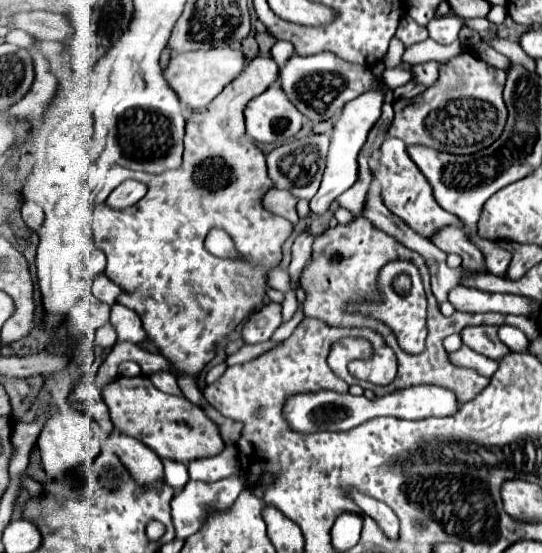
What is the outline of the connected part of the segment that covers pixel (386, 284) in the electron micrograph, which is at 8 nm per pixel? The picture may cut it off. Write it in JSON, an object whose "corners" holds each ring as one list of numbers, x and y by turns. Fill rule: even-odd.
{"corners":[[393,261,389,265,385,265,385,269,381,269,379,275,379,287,381,287,381,303,373,303,373,305,365,305,363,301,363,313,381,319,383,323,387,323,397,339,399,345,403,347,403,351,409,353,421,353,425,347,425,335,427,335,426,318,427,318,427,300,419,271,413,263,407,261],[401,273,405,273,411,279,411,291,405,295,399,295,392,287,393,280]]}

